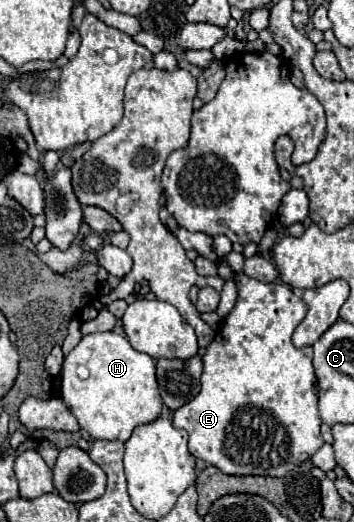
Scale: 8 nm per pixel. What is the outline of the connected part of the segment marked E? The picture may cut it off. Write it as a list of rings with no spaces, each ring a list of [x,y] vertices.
[[[183,227],[171,231],[183,249],[195,249],[201,257],[215,263],[227,263],[233,269],[237,285],[237,303],[231,313],[223,319],[223,327],[217,331],[211,345],[203,355],[201,391],[187,405],[173,413],[173,425],[189,433],[189,453],[199,457],[227,475],[267,475],[285,477],[297,465],[307,461],[325,441],[321,437],[321,417],[317,409],[317,377],[313,371],[313,349],[295,349],[291,335],[295,327],[305,319],[307,305],[295,291],[285,283],[263,283],[243,273],[243,255],[227,253],[219,257],[213,251],[213,237],[205,233],[191,233]]]

